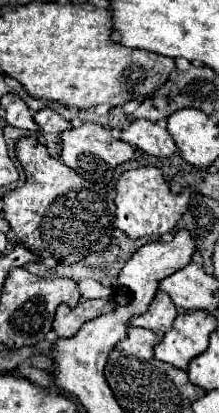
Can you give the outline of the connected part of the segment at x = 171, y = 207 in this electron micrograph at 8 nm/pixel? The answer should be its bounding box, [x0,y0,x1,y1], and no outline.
[116,167,190,239]

